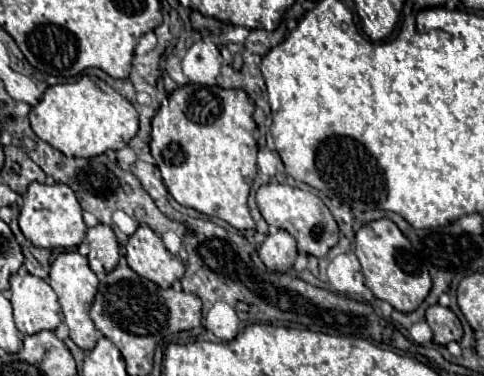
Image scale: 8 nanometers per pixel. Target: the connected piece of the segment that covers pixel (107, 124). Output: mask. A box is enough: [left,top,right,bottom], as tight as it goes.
[29,76,139,158]

